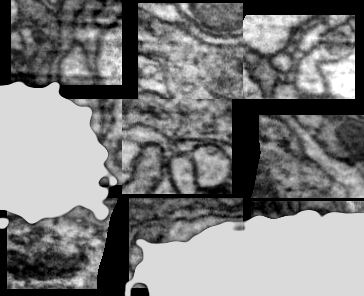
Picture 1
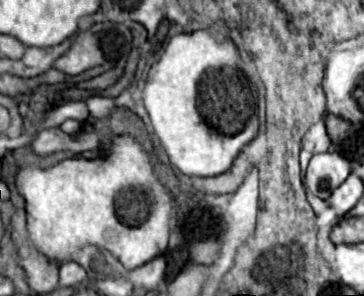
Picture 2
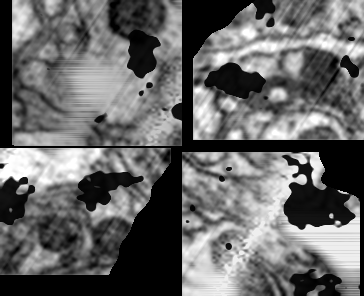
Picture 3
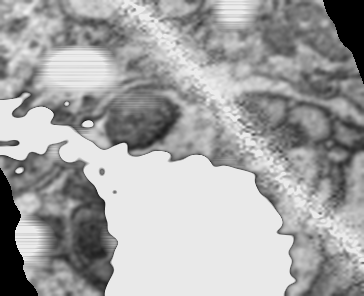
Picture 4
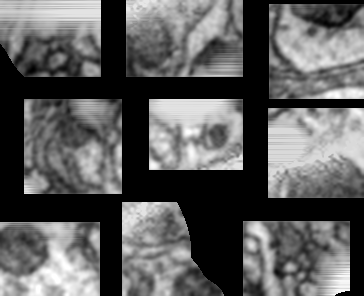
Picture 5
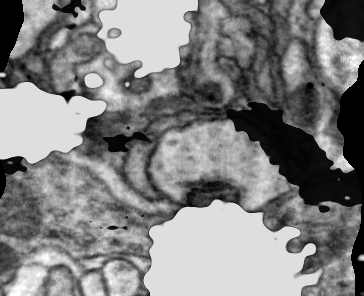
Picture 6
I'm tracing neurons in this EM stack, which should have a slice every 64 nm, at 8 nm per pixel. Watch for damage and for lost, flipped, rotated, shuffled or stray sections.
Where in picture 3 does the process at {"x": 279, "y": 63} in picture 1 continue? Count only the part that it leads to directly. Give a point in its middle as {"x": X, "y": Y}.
{"x": 228, "y": 104}

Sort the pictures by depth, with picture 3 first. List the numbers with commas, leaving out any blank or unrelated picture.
3, 5, 2, 4, 1, 6

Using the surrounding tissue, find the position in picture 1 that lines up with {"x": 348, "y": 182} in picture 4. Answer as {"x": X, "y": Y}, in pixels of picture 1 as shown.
{"x": 287, "y": 37}

